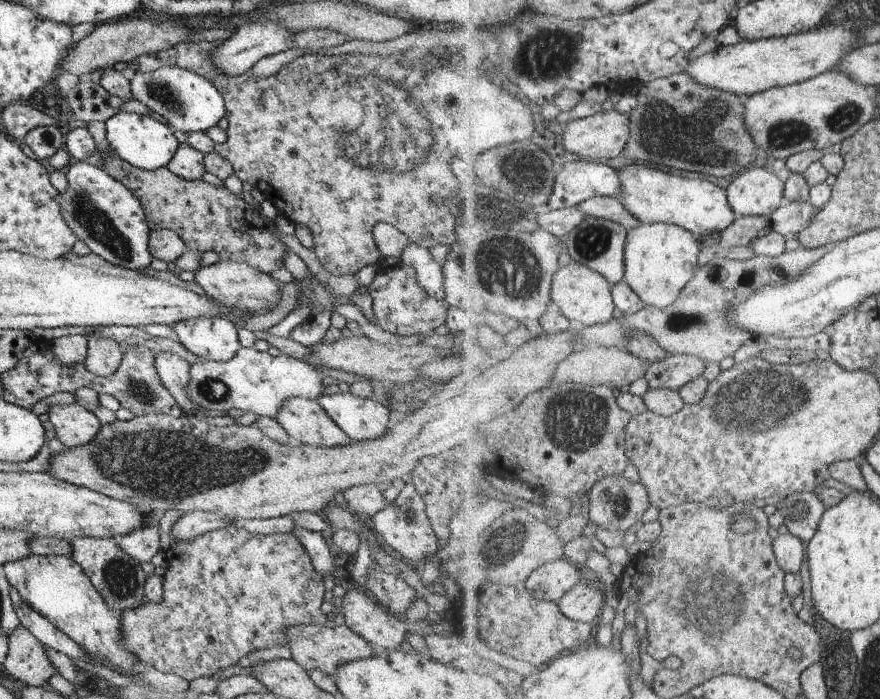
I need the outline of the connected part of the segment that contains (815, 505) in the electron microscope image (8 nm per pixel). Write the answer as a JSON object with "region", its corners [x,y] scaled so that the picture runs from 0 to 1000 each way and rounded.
{"region":[[[906,704],[894,711],[886,735],[891,740],[891,750],[897,761],[918,778],[928,764],[928,755],[940,728],[927,707]]]}

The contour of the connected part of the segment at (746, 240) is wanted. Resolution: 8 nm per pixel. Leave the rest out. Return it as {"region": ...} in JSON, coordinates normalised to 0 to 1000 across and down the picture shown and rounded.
{"region":[[[841,308],[830,325],[826,325],[826,329],[819,333],[818,349],[826,356],[833,352],[853,353],[860,338],[875,323],[874,309]]]}

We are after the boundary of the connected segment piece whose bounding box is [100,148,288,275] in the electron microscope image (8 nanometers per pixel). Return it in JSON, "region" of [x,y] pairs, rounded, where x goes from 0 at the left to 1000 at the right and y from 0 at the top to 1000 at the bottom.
{"region":[[[126,212],[114,225],[115,242],[150,275],[160,292],[169,330],[197,329],[214,358],[242,359],[249,372],[276,375],[303,393],[322,382],[322,366],[327,355],[315,340],[311,318],[301,312],[288,292],[281,292],[274,279],[263,276],[256,265],[242,266],[227,255],[210,258],[192,246],[189,237],[164,245],[138,229]]]}

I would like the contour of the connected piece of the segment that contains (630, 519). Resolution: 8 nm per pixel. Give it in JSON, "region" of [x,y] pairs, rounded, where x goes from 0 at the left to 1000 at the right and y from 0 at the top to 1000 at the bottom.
{"region":[[[690,681],[688,687],[681,687],[673,698],[669,724],[669,744],[672,748],[683,754],[694,755],[694,758],[715,760],[728,741],[738,731],[740,715],[738,701],[730,687],[716,688],[708,681]]]}

